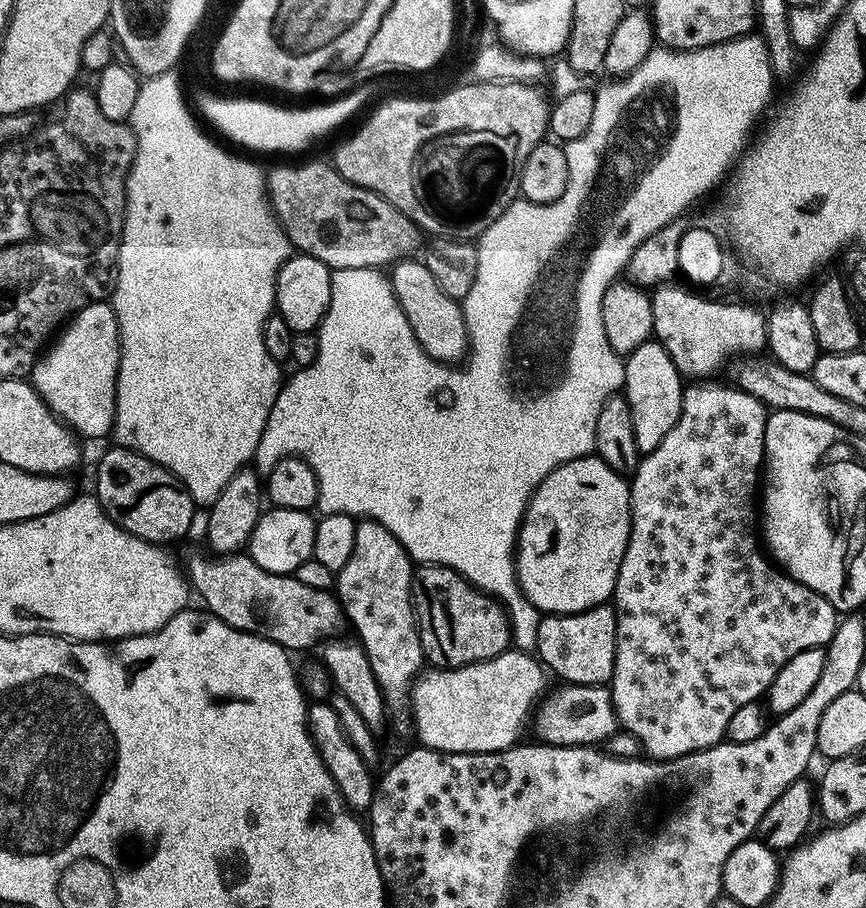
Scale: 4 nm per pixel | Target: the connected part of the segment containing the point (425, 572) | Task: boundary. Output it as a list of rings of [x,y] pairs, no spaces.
[[[441,564],[419,565],[412,574],[412,603],[418,617],[421,641],[428,642],[433,636],[444,655],[445,665],[462,667],[509,651],[512,628],[504,613],[505,605],[495,596],[465,580],[453,568]]]

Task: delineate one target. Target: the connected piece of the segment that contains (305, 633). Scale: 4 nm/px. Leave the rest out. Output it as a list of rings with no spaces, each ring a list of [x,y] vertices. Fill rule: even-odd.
[[[224,554],[212,559],[216,560],[194,557],[188,564],[188,572],[186,568],[186,579],[191,591],[204,599],[203,607],[239,632],[263,636],[281,644],[285,650],[315,649],[321,642],[335,637],[340,627],[345,627],[344,609],[331,591],[314,590],[314,586],[298,582],[292,574],[280,576],[262,570],[247,554]]]

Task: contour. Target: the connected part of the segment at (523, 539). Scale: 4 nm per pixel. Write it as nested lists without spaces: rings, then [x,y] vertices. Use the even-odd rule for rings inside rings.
[[[595,454],[579,456],[577,460],[571,460],[560,464],[548,475],[534,490],[534,494],[528,499],[528,507],[524,510],[524,516],[520,520],[520,533],[516,536],[516,582],[519,591],[524,591],[524,596],[539,611],[544,614],[563,614],[566,612],[584,612],[587,608],[599,608],[607,605],[613,599],[616,591],[616,579],[618,570],[622,566],[622,558],[626,554],[626,546],[632,529],[632,490],[629,481],[623,475],[601,460]]]

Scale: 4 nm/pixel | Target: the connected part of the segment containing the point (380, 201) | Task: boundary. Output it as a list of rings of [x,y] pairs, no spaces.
[[[312,160],[309,164],[284,164],[272,173],[269,171],[266,176],[266,199],[272,215],[284,227],[284,233],[293,249],[303,250],[333,270],[365,267],[364,248],[376,255],[375,263],[380,266],[415,257],[422,248],[421,229],[416,227],[409,216],[399,212],[393,204],[386,202],[386,198],[376,192],[360,188],[342,178],[331,163],[319,164],[318,161]]]

